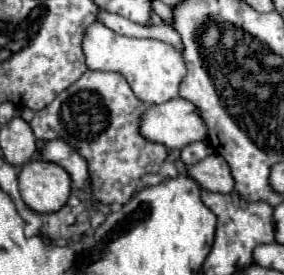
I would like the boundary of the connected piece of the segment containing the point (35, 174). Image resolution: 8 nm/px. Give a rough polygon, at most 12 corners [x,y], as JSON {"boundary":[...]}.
{"boundary":[[27,162],[19,192],[33,212],[57,212],[71,176],[53,162]]}

